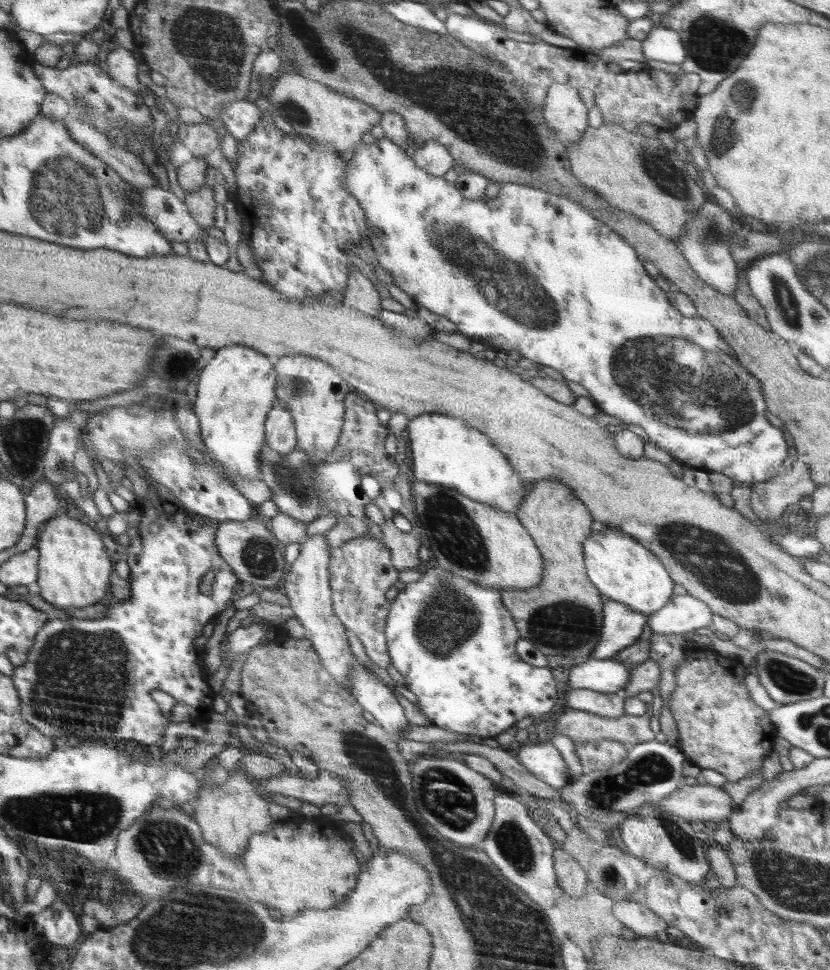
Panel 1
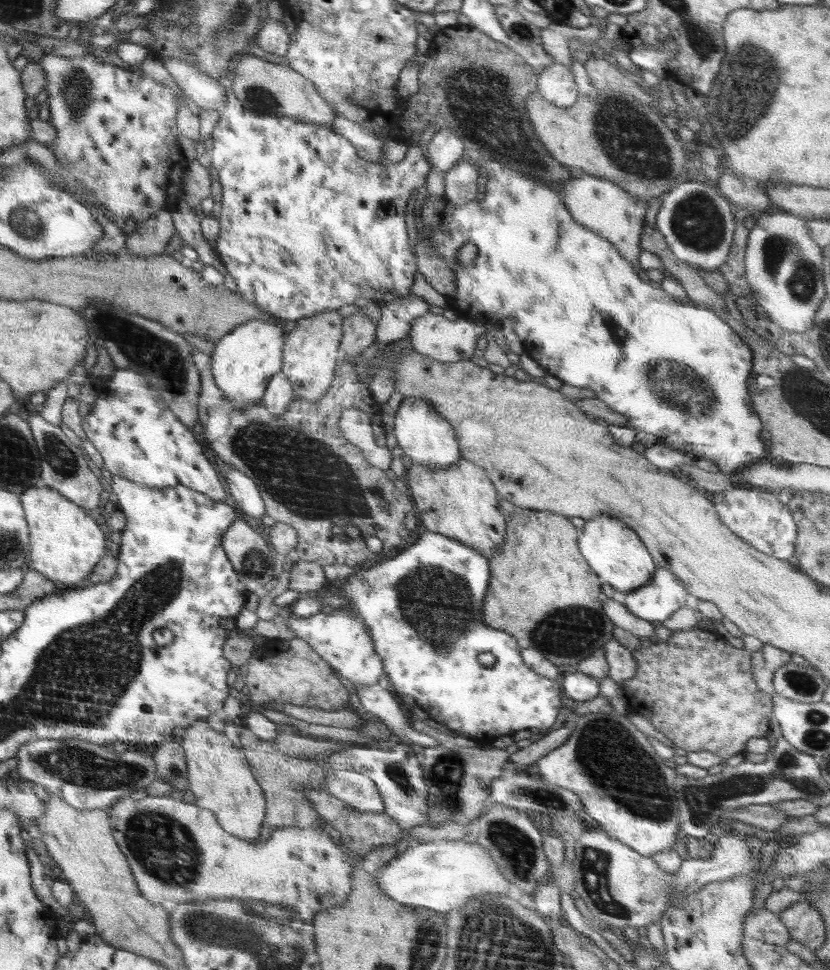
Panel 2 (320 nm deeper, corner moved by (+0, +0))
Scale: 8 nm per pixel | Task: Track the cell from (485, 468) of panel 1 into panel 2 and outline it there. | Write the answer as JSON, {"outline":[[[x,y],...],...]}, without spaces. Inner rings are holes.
{"outline":[[[404,397],[394,420],[394,434],[398,439],[398,447],[404,455],[410,456],[414,465],[420,465],[428,470],[446,470],[462,459],[453,427],[438,415],[422,397]]]}

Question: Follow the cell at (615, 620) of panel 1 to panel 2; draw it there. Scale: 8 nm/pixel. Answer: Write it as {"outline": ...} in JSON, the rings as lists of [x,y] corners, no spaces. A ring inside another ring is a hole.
{"outline":[[[657,567],[643,587],[626,593],[623,605],[634,616],[660,624],[691,601],[683,582],[670,570]]]}

